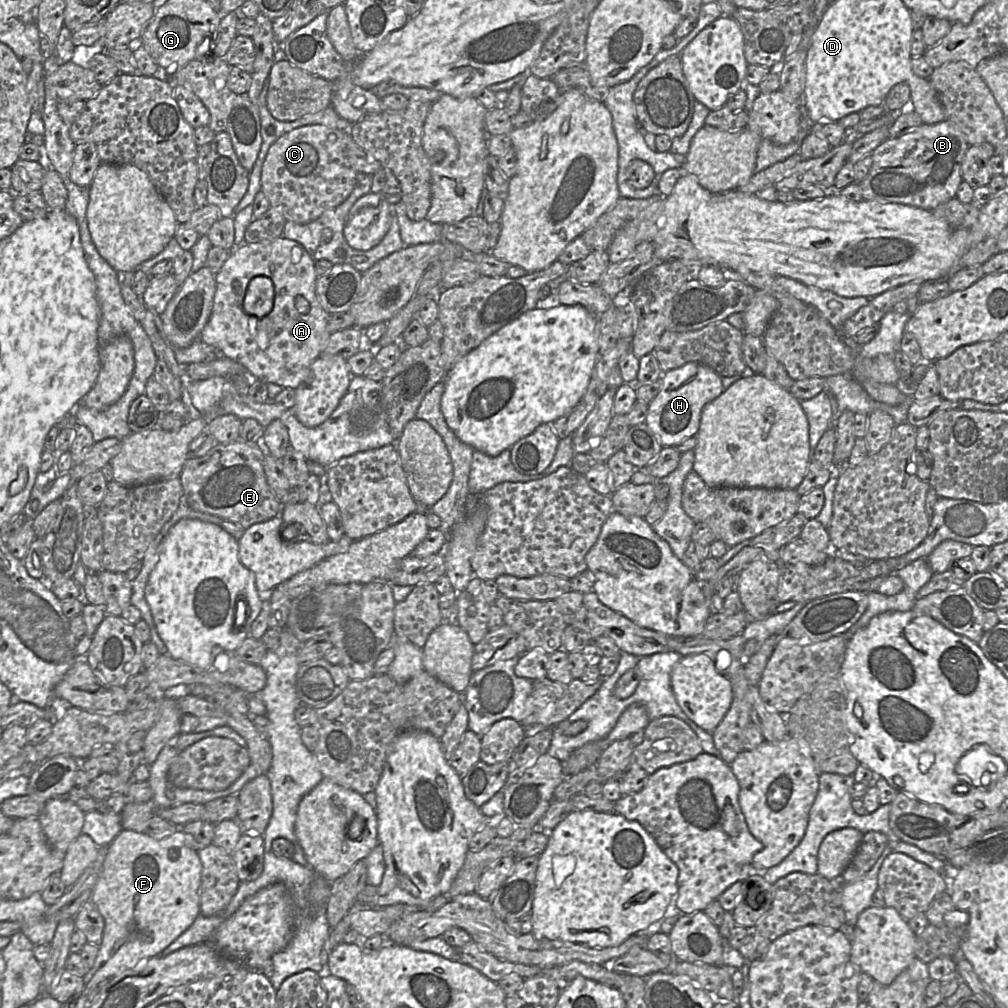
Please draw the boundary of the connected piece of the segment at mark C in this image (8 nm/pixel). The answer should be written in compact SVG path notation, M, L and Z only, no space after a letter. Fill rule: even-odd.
M308 125L294 129L278 138L269 148L261 172L261 190L270 207L279 211L286 221L307 224L319 218L323 212L344 202L356 184L356 174L347 158L345 148L351 138L348 131L323 125Z

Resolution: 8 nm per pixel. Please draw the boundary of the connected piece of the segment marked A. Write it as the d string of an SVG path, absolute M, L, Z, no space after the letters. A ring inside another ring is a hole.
M283 236L257 243L248 244L244 241L229 251L228 259L215 275L216 291L213 308L199 339L221 355L242 364L252 379L296 389L309 375L312 362L324 352L331 335L328 330L330 313L321 307L316 295L318 276L315 260L299 242ZM255 276L269 277L275 289L273 308L263 318L249 315L243 309L249 282Z

